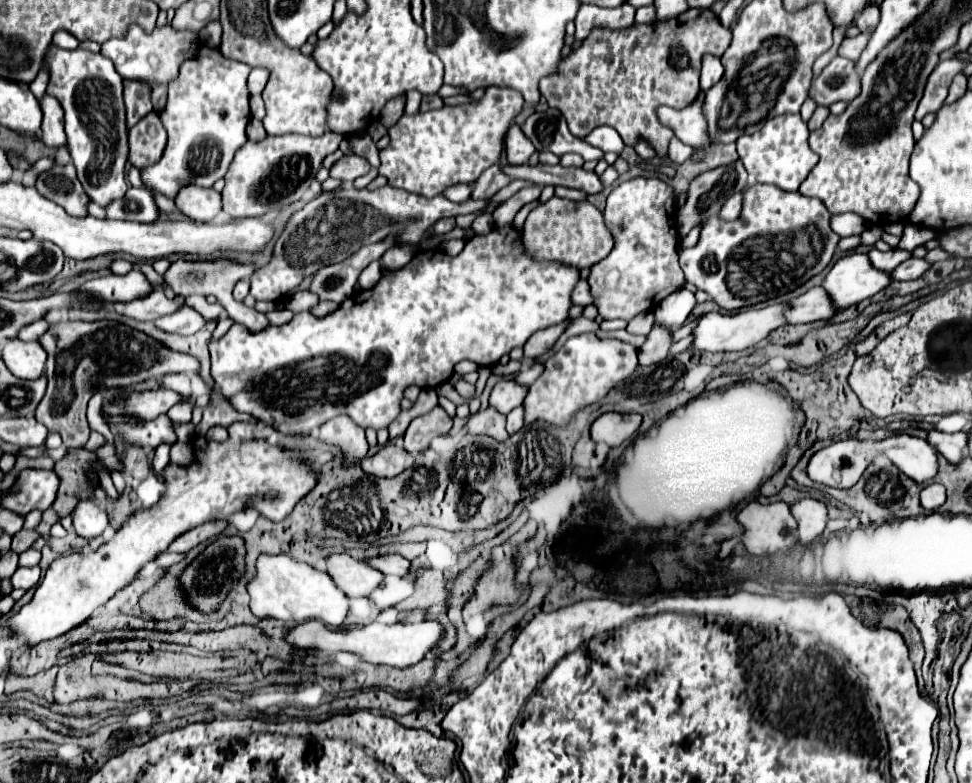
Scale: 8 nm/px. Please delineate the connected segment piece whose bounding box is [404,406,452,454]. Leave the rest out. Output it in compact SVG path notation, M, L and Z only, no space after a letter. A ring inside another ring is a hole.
M436 406L432 412L418 416L410 422L404 434L404 446L408 452L418 454L430 446L430 440L442 434L448 434L452 428L452 418L444 412L444 408Z

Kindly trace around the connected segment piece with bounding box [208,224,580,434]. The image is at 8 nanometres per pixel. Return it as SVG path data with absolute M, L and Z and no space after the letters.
M514 224L494 226L488 234L476 234L470 240L466 240L466 246L458 256L448 256L442 250L426 250L426 252L416 252L416 256L404 268L388 270L386 266L382 266L382 276L374 288L356 290L354 296L346 298L342 306L338 306L332 314L328 314L322 320L314 318L310 312L298 312L288 324L266 326L258 332L250 332L242 324L234 324L222 338L210 340L208 344L212 358L212 378L214 384L220 388L220 392L232 402L232 406L238 412L246 412L286 434L310 434L314 428L334 418L336 414L348 414L362 428L368 426L374 430L388 428L388 424L400 414L400 400L406 386L416 384L420 388L436 388L438 384L444 384L452 376L452 368L462 360L472 360L478 366L494 366L504 354L510 354L512 348L524 346L524 342L536 330L566 320L568 310L572 308L570 294L578 280L580 280L580 270L574 270L574 266L558 266L558 262L534 262L534 258L526 254L526 246L522 246L522 232L516 230Z

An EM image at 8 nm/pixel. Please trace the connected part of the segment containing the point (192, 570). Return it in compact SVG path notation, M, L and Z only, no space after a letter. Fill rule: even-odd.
M218 536L182 574L182 584L192 604L204 614L214 614L226 594L238 584L244 574L244 542L238 536Z

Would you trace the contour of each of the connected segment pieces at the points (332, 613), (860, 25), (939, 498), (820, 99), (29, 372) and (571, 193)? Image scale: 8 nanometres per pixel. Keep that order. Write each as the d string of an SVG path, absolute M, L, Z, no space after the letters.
M260 554L256 560L256 574L246 584L250 594L250 610L258 616L270 616L282 622L304 624L314 618L328 628L338 628L348 614L348 598L338 590L334 580L304 562L296 562L288 554Z
M868 6L868 8L856 18L856 28L860 30L860 34L872 32L872 30L878 26L878 20L880 20L880 10L878 10L878 6Z
M930 484L920 492L920 506L924 510L936 510L946 502L946 490L942 484Z
M836 56L824 70L818 78L812 80L812 88L810 88L810 98L816 100L816 104L824 104L824 106L830 106L838 100L854 100L856 96L860 94L860 74L858 70L854 70L854 62L852 60L846 60L842 56Z
M8 340L2 348L2 360L14 376L24 380L36 380L46 370L46 352L38 342Z
M556 186L556 196L566 198L566 200L586 200L588 194L580 192L580 190L574 190L574 188L562 188L562 186Z

